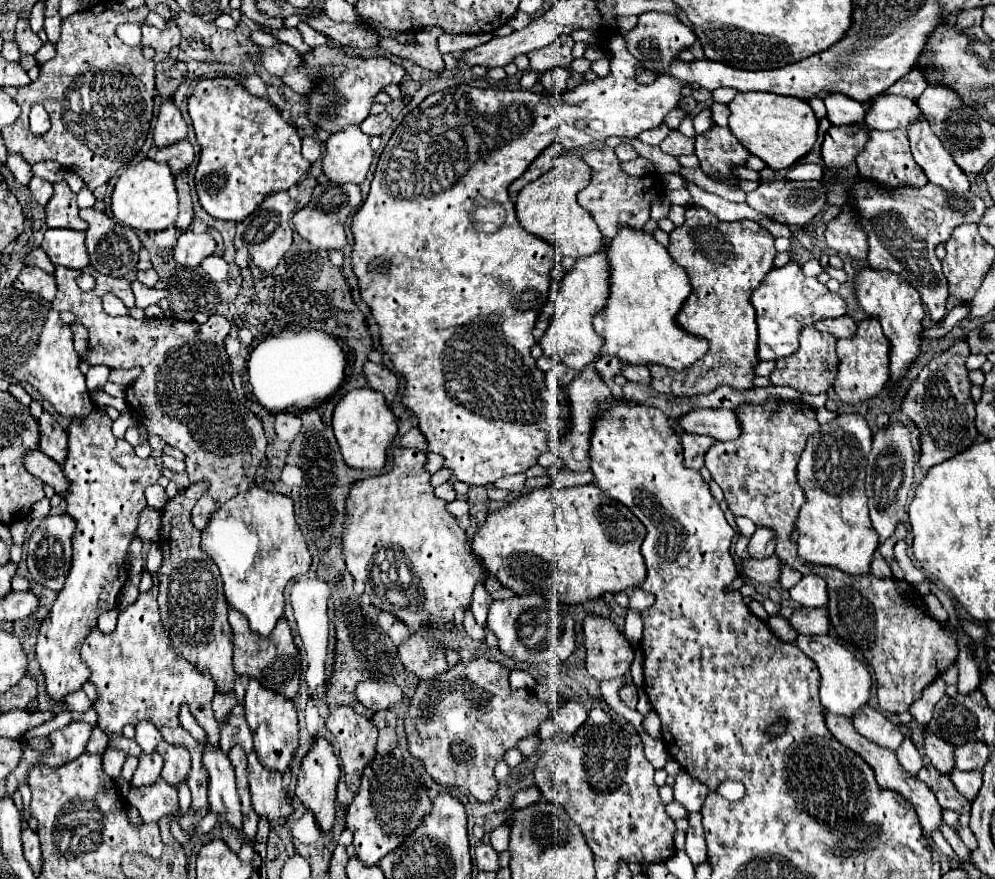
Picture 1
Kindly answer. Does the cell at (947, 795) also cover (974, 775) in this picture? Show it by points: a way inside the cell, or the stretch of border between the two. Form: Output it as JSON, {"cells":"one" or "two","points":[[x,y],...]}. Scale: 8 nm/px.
{"cells":"two","points":[[949,775],[957,792],[973,803]]}

